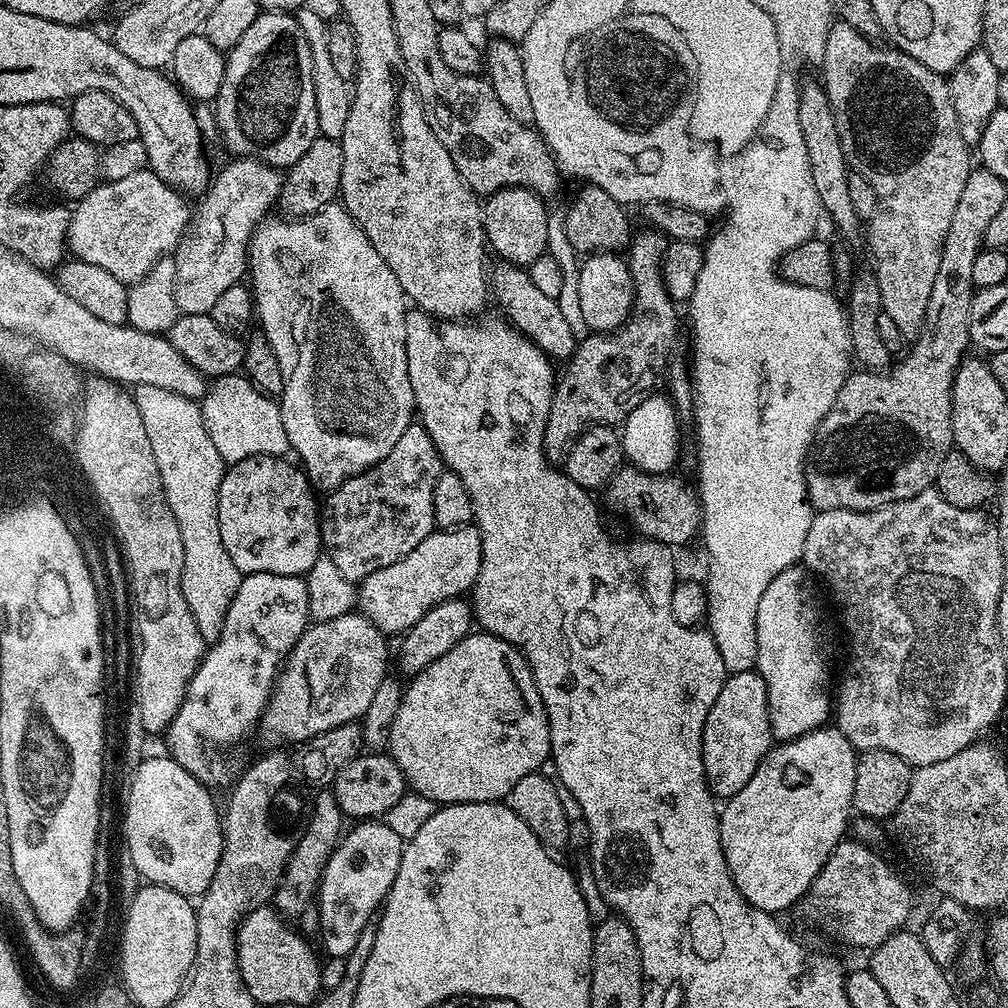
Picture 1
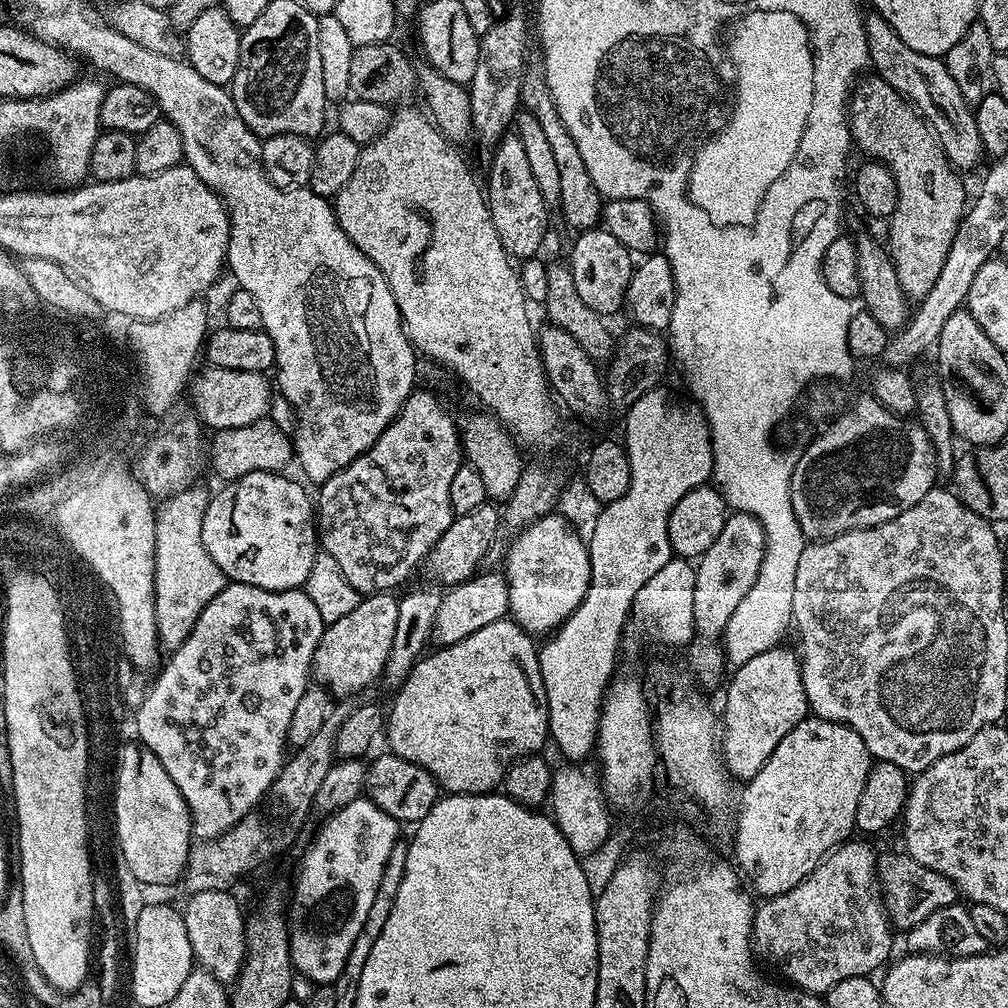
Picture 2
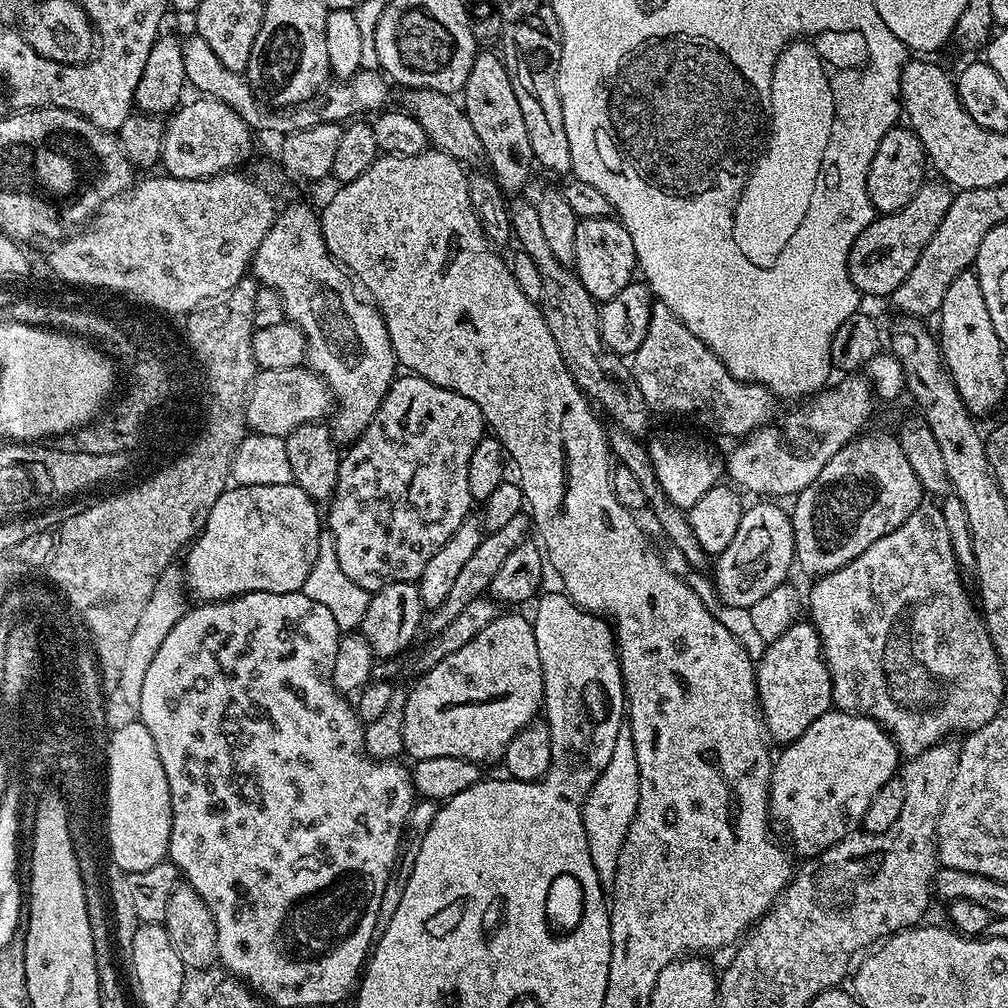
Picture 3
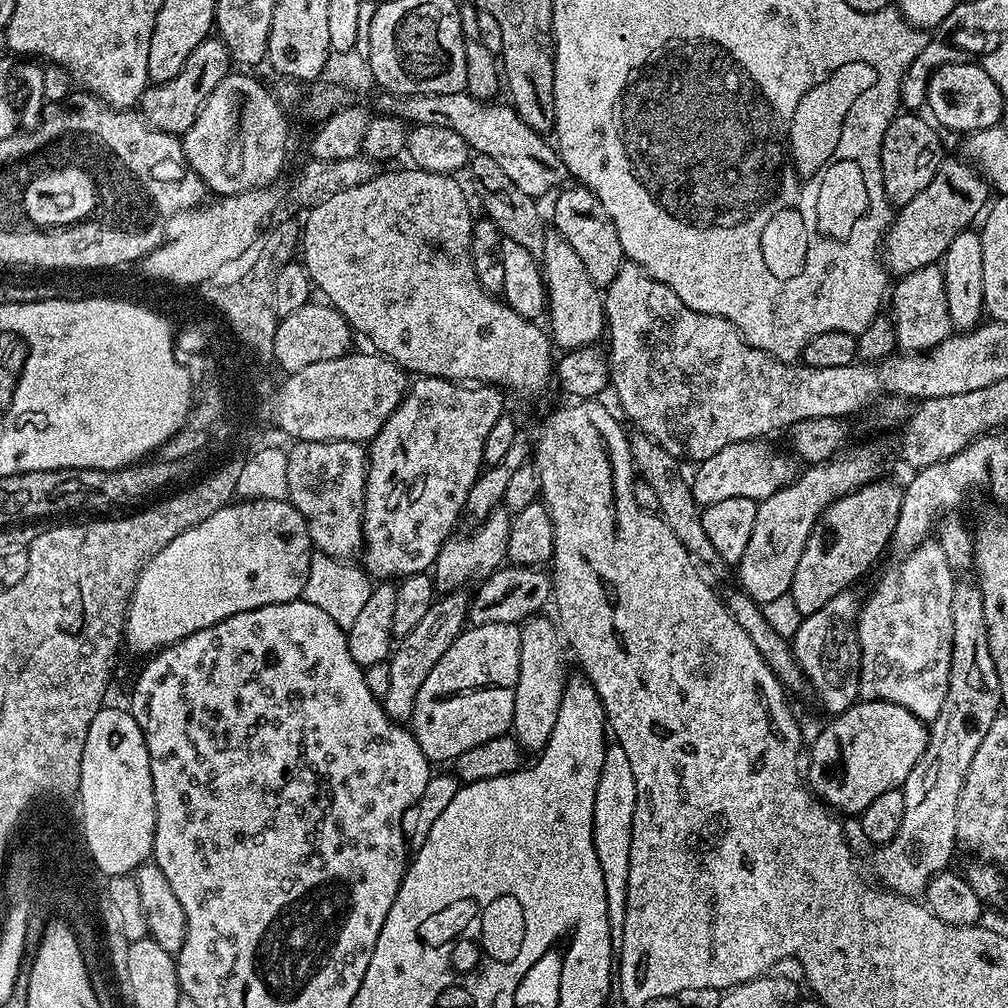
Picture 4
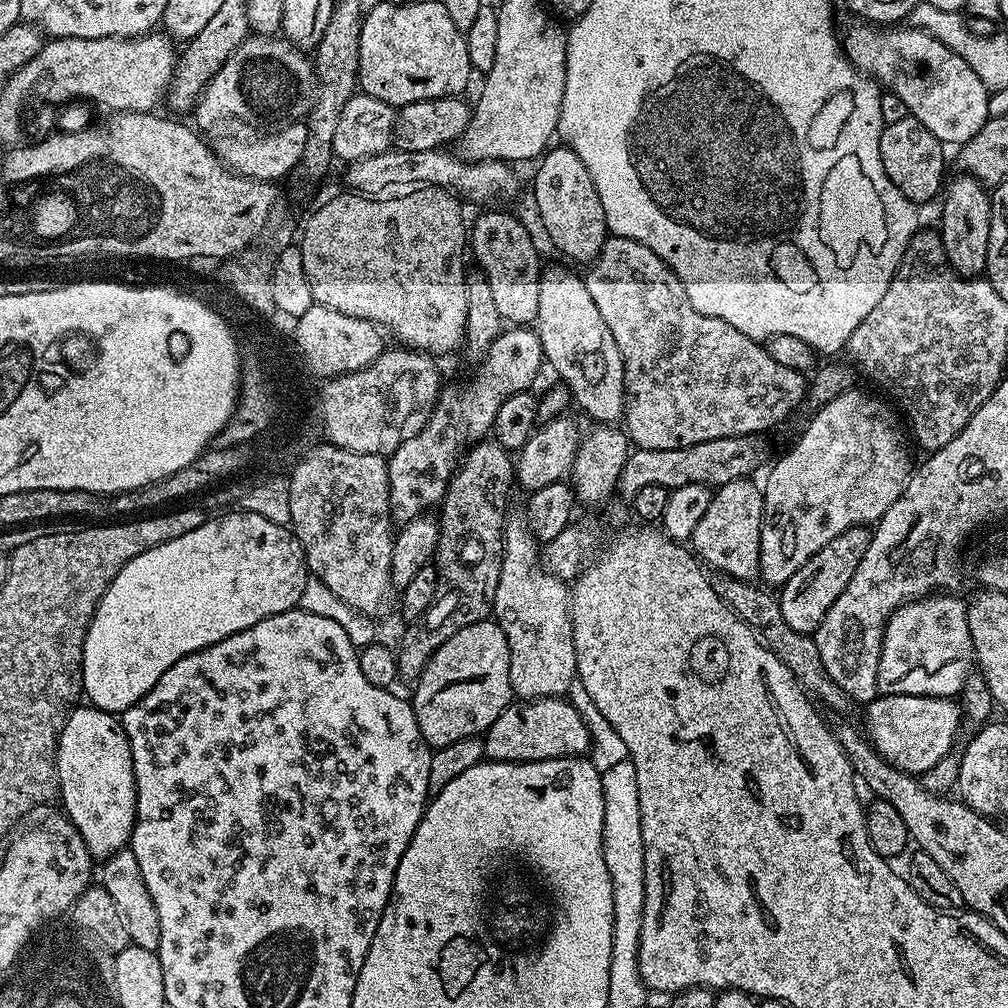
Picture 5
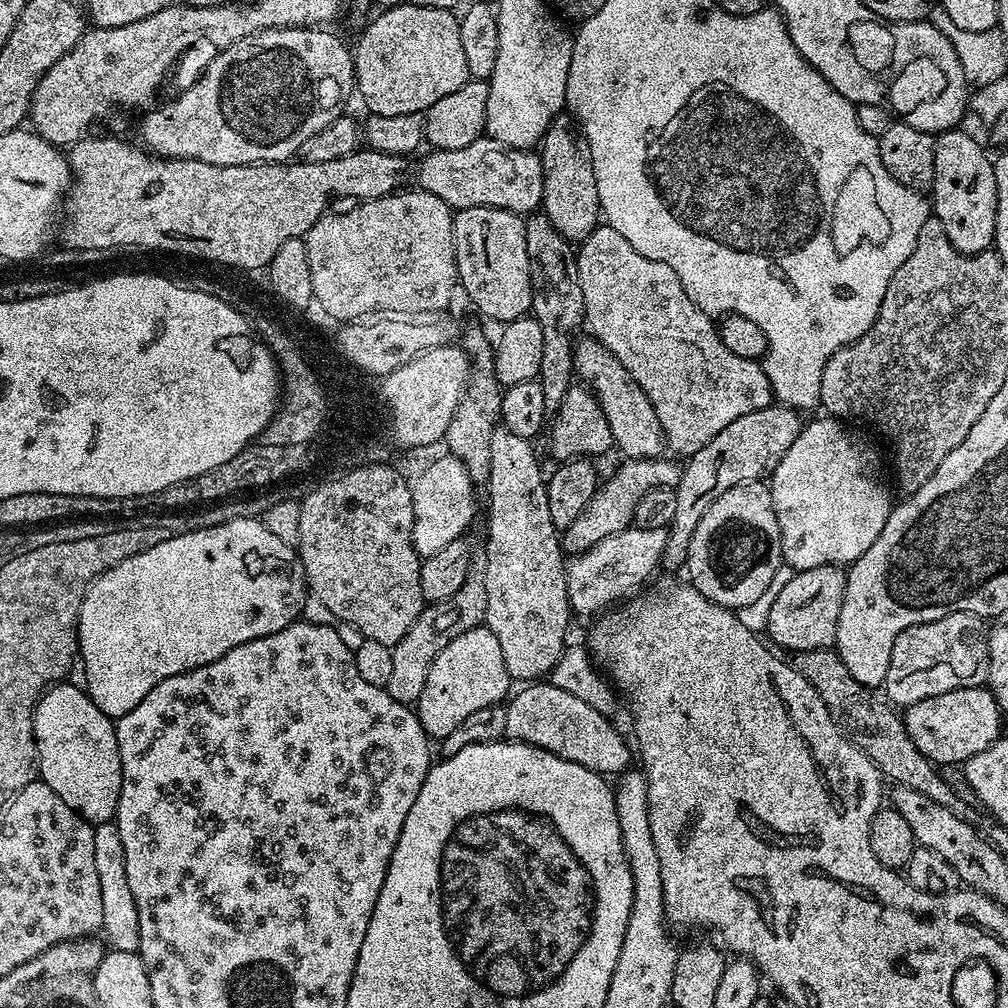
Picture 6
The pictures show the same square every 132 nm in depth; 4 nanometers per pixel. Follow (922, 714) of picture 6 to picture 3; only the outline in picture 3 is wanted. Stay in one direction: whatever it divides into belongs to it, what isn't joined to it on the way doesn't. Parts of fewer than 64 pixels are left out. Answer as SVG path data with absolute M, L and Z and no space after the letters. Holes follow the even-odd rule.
M830 710L826 714L822 714L822 718L818 718L818 722L810 722L810 726L806 726L803 734L790 745L783 749L781 756L775 757L772 766L772 782L768 786L768 811L771 819L776 820L782 827L788 831L788 836L792 839L792 844L801 852L801 857L811 858L818 852L824 852L830 846L834 846L842 838L853 835L863 825L866 809L870 807L870 801L874 798L874 794L878 794L878 790L882 786L886 786L886 782L890 782L898 772L898 765L901 763L902 757L896 750L896 744L888 735L888 731L878 722L874 722L868 716L858 716L854 712L842 712L839 710Z

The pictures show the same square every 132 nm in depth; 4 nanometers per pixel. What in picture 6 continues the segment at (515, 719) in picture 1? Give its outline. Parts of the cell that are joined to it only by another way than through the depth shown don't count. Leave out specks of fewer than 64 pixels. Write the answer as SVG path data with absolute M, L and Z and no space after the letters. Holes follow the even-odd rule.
M487 626L466 630L434 658L414 711L429 738L443 738L458 730L482 706L501 703L509 695L508 684L510 677L498 638Z

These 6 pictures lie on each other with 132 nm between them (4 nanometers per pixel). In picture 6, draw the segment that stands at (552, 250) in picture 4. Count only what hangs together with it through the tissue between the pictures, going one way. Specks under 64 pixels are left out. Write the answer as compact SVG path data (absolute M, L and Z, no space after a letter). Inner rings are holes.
M594 338L577 339L572 345L572 371L575 379L583 387L588 388L596 396L596 401L602 406L602 414L606 414L606 422L610 422L612 443L621 448L625 457L634 460L649 460L665 451L664 431L654 414L654 406L650 406L650 398L630 378L626 366L602 346Z

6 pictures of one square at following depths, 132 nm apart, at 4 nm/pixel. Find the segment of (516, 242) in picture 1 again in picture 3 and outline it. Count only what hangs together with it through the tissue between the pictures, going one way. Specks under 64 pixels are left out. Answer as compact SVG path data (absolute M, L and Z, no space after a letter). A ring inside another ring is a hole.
M492 50L477 51L462 89L462 107L470 118L470 126L474 126L474 134L478 134L478 142L482 142L491 175L501 191L511 194L520 192L527 186L532 168L534 169L534 161L526 122L522 118L521 108L518 107L518 94L514 94L514 86L510 82L510 74L503 59L494 53L496 52Z

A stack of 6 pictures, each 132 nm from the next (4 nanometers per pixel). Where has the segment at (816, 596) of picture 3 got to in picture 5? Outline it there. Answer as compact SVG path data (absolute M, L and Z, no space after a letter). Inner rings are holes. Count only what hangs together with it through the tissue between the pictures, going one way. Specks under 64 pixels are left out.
M956 594L924 596L903 604L888 619L878 662L878 693L959 697L974 668L970 626L966 622L968 606L960 598Z

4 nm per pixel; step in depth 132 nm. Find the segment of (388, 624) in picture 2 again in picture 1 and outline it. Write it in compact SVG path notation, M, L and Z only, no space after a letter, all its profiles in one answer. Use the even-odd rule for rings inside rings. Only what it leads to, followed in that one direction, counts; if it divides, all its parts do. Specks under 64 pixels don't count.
M356 610L342 618L309 623L276 677L268 708L260 717L258 736L268 746L299 746L326 730L363 721L378 685L390 672L384 640L385 633Z

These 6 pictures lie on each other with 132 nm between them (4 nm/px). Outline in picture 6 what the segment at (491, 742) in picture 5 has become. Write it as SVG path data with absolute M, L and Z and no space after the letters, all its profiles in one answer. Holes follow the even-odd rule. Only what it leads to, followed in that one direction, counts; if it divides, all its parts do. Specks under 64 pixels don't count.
M532 682L521 688L524 689L506 704L504 736L507 739L541 748L571 764L586 766L588 772L597 774L619 774L631 765L628 763L634 760L634 752L629 741L628 744L624 741L623 734L595 708L595 703L574 698L549 682Z

